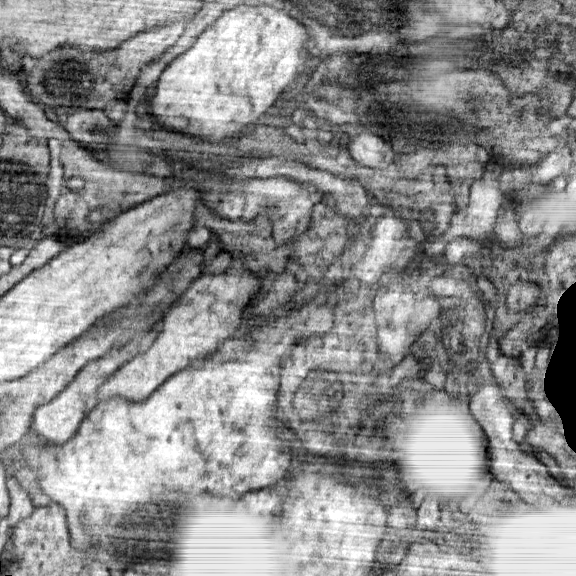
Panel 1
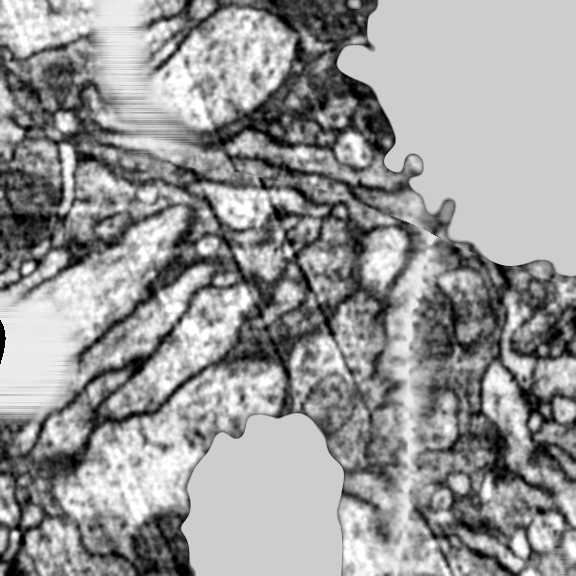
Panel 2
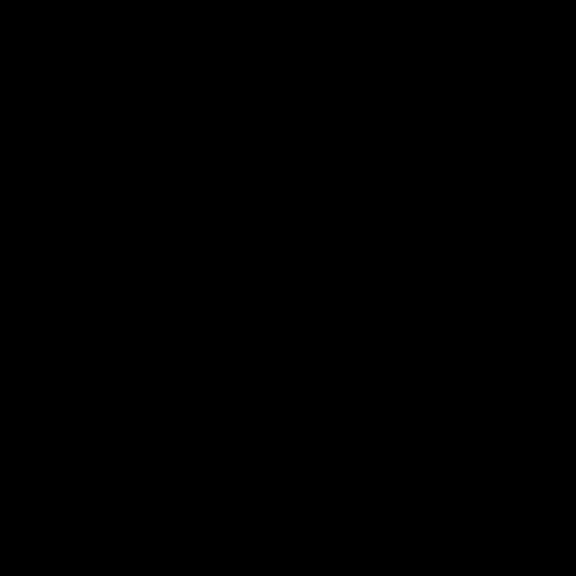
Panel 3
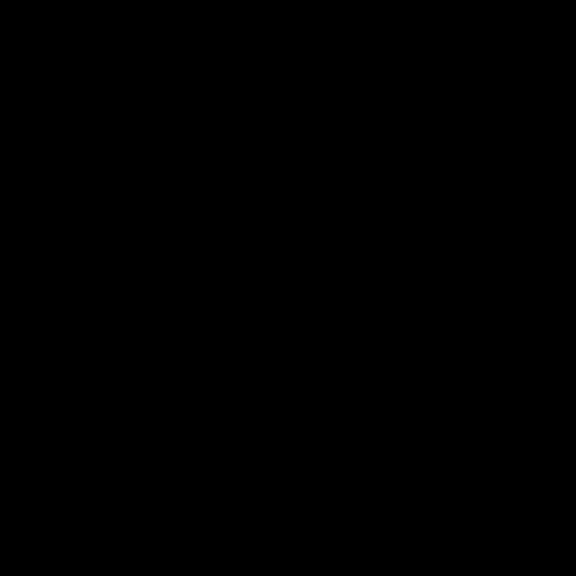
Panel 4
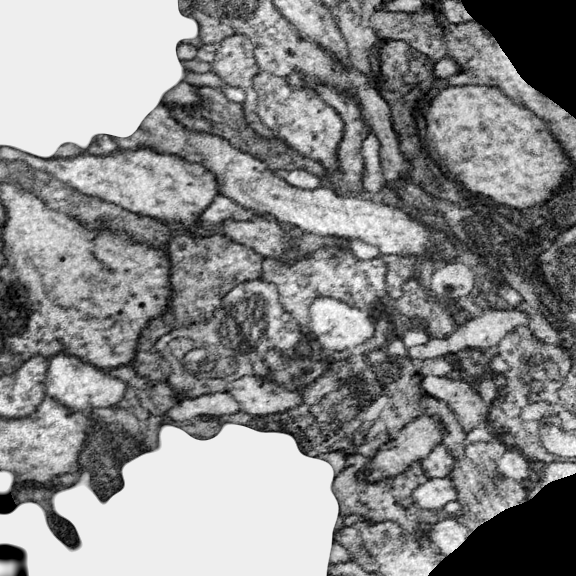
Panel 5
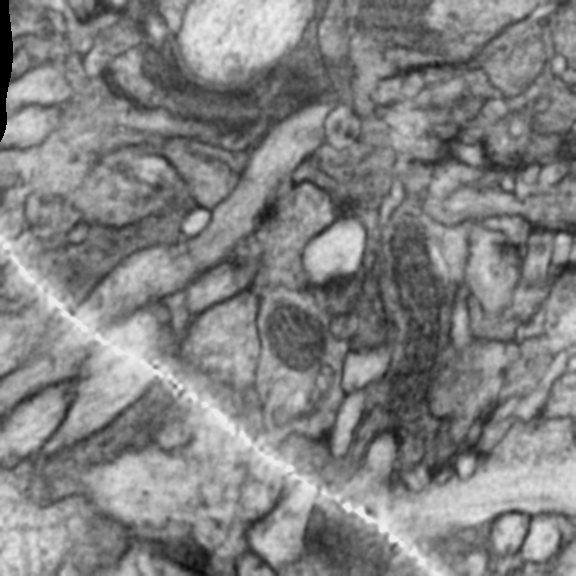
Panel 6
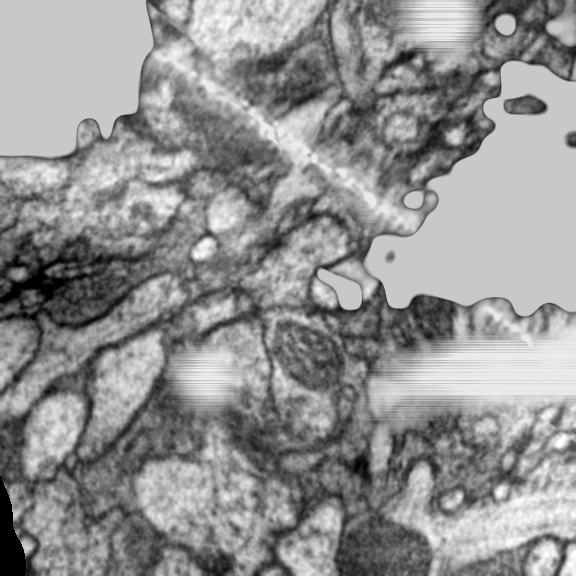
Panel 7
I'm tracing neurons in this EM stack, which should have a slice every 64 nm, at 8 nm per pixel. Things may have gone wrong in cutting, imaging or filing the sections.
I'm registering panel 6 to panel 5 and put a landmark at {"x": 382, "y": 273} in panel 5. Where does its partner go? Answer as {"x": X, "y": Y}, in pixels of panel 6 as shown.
{"x": 310, "y": 187}

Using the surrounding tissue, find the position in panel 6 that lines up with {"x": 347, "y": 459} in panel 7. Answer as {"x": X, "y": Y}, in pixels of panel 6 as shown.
{"x": 312, "y": 431}

